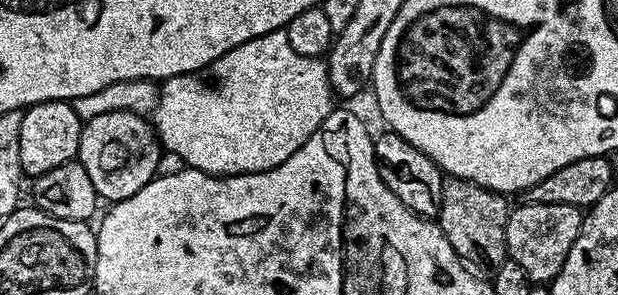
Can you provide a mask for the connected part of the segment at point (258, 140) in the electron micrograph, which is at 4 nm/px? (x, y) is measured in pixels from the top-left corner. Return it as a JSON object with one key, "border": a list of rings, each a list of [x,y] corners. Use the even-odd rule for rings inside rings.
{"border":[[[287,30],[271,31],[262,37],[254,37],[234,49],[230,49],[222,57],[218,57],[212,64],[203,71],[192,71],[188,75],[176,75],[173,79],[163,80],[160,87],[160,100],[154,112],[154,130],[156,138],[160,140],[161,148],[170,153],[178,153],[182,157],[185,168],[194,171],[205,171],[207,175],[245,175],[246,173],[258,173],[259,171],[269,171],[286,157],[290,157],[303,145],[308,138],[326,121],[328,114],[334,109],[334,92],[328,80],[328,64],[323,58],[302,57],[302,53],[297,53],[288,40]]]}

